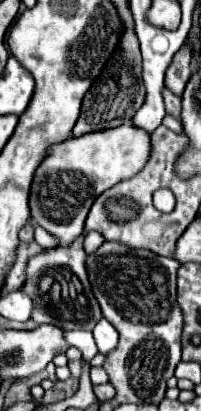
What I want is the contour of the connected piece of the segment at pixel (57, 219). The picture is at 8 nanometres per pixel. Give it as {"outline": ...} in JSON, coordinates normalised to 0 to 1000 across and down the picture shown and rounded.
{"outline":[[[657,299],[607,304],[587,314],[428,324],[408,333],[338,333],[328,343],[279,348],[269,358],[249,358],[239,377],[219,382],[219,392],[189,401],[189,411],[169,421],[169,440],[159,440],[159,460],[149,460],[149,533],[169,543],[189,543],[199,552],[219,552],[269,577],[289,577],[299,596],[358,591],[388,572],[408,572],[418,533],[428,533],[458,494],[478,489],[478,479],[498,470],[517,470],[527,460],[567,455],[577,445],[667,431],[726,401],[736,382],[746,382],[746,328],[716,324],[706,314],[667,309]]]}

